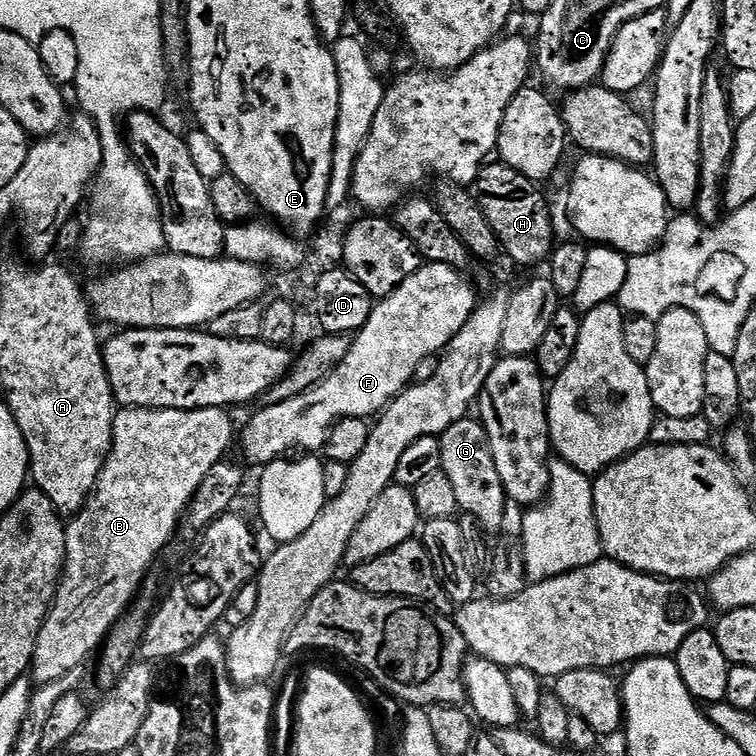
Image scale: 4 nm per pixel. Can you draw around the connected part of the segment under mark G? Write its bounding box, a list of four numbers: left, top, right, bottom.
[441,418,510,534]

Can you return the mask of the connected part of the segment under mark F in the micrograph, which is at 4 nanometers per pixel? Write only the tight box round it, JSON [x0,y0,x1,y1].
[238,263,478,466]

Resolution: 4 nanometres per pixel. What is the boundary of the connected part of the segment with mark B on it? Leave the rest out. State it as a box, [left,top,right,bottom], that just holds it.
[30,407,234,685]

